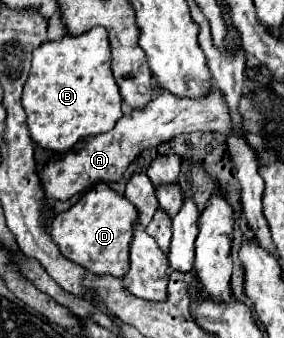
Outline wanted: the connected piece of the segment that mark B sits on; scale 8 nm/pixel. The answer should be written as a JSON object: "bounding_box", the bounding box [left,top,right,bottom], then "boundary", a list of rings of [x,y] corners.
{"bounding_box":[23,27,121,153],"boundary":[[[95,27],[83,35],[63,35],[57,41],[45,41],[33,51],[31,71],[27,83],[23,87],[23,109],[27,113],[27,123],[31,131],[31,139],[47,151],[67,153],[71,147],[89,137],[107,133],[121,119],[121,95],[119,87],[111,73],[111,45],[105,27]]]}

